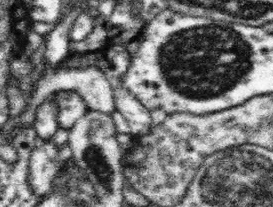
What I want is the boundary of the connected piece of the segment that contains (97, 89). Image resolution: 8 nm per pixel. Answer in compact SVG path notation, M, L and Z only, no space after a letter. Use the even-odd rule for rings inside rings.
M44 61L44 69L42 77L38 81L38 85L35 87L30 101L28 101L28 107L20 115L20 126L25 128L34 128L36 120L36 111L40 105L43 105L48 97L52 97L59 91L77 91L82 97L82 100L86 103L88 111L98 111L99 113L112 114L115 110L115 98L113 95L113 87L110 81L105 77L105 73L98 67L82 67L82 69L71 69L70 67L59 67L58 64L50 64L48 61Z

